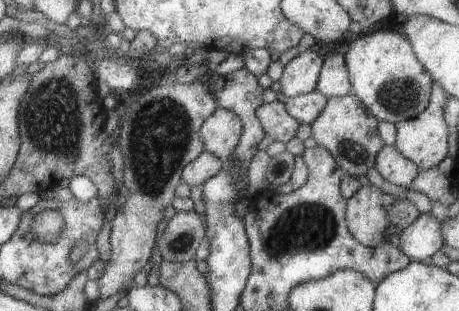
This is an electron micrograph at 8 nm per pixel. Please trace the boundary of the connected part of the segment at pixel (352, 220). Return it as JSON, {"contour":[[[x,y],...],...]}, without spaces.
{"contour":[[[363,184],[346,201],[345,219],[348,232],[363,246],[375,248],[386,242],[387,208],[395,202],[393,196],[369,184]]]}

